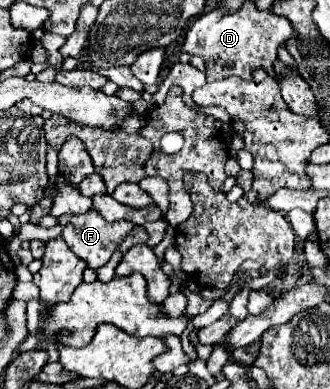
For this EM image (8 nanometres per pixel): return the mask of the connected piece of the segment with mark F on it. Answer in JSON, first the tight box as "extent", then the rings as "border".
{"extent":[62,210,132,268],"border":[[[96,210],[74,216],[62,230],[70,250],[88,262],[88,268],[104,266],[124,236],[132,230],[132,222],[106,222]]]}

